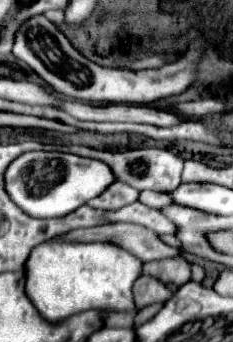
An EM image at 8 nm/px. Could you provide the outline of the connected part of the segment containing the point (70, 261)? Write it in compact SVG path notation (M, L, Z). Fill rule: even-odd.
M51 238L39 246L35 246L25 262L27 276L27 298L39 308L39 314L45 320L59 324L73 314L85 310L113 310L113 312L135 312L133 300L133 284L143 274L143 262L137 256L131 256L121 246L111 242L67 242L63 238Z

